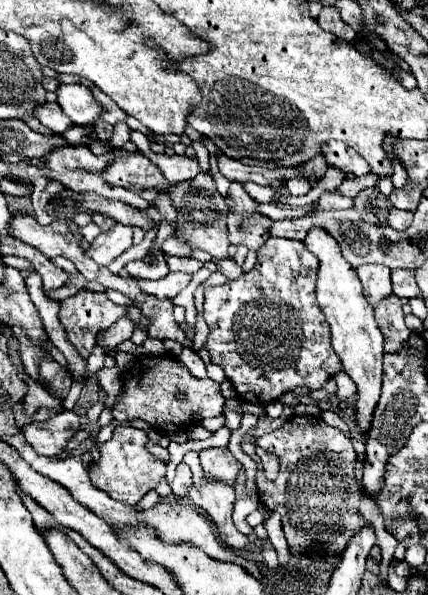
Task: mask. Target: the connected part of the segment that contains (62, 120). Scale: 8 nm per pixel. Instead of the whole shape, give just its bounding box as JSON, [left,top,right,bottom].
[34,103,72,131]

